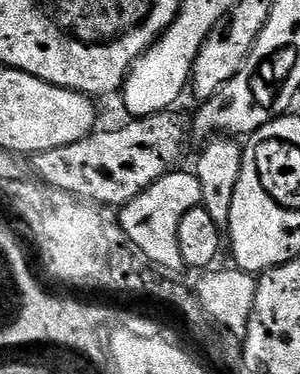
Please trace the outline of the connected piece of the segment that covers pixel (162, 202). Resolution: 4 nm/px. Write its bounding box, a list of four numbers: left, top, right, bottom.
[118,171,202,271]

